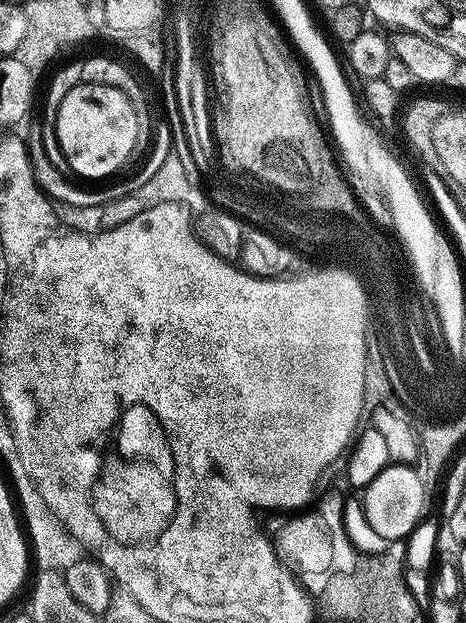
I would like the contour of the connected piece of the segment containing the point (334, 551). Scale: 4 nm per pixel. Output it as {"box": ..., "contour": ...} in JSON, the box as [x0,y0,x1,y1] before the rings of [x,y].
{"box":[273,493,357,595],"contour":[[[327,493],[314,502],[313,507],[298,514],[295,529],[299,537],[275,537],[273,544],[279,562],[285,566],[308,594],[319,595],[336,574],[353,572],[356,566],[357,550],[345,531],[343,518],[344,494]]]}

